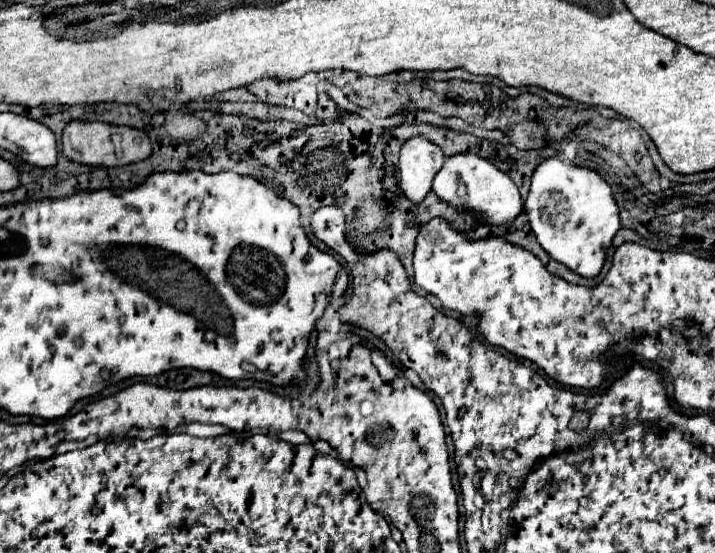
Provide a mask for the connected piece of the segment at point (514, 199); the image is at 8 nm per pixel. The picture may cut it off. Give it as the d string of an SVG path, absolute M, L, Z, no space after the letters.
M453 155L445 159L443 169L435 175L433 191L457 211L467 211L485 225L511 225L523 213L523 199L517 185L487 159L477 155Z

